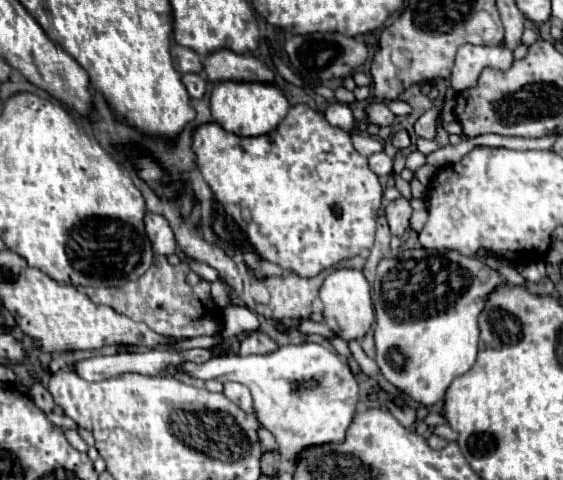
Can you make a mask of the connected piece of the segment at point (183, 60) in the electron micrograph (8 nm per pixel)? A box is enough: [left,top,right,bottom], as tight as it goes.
[172,43,204,73]

